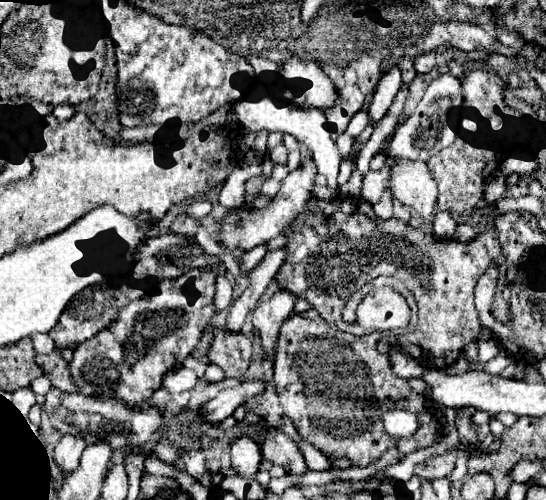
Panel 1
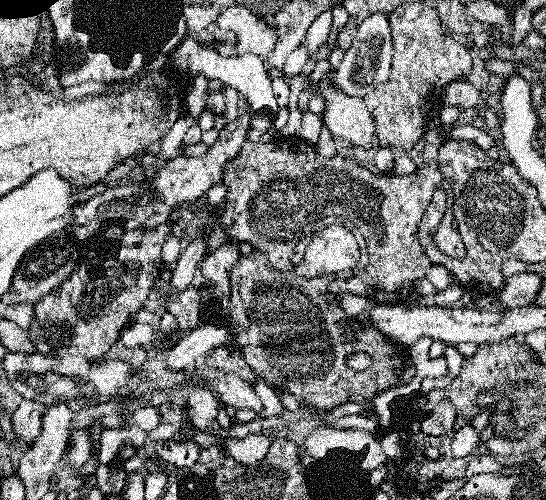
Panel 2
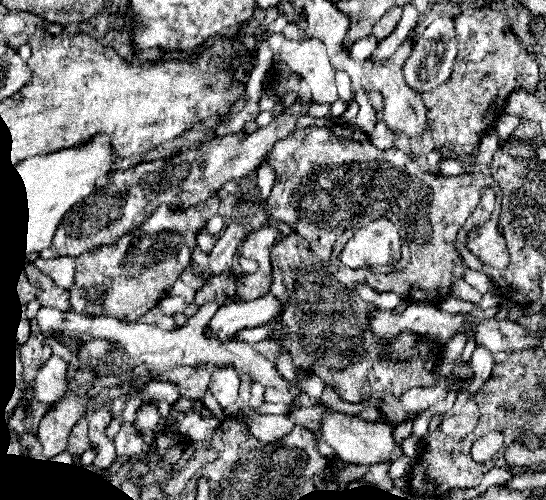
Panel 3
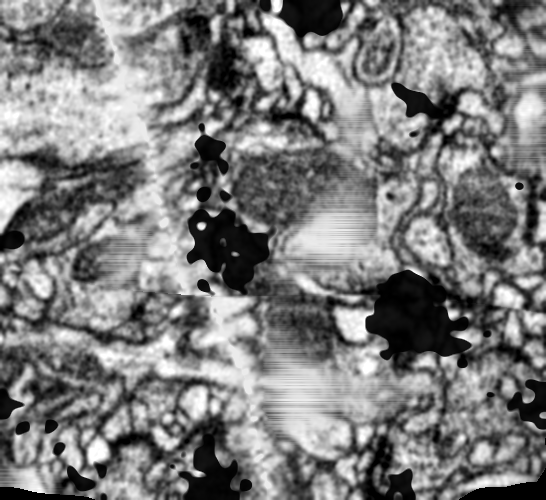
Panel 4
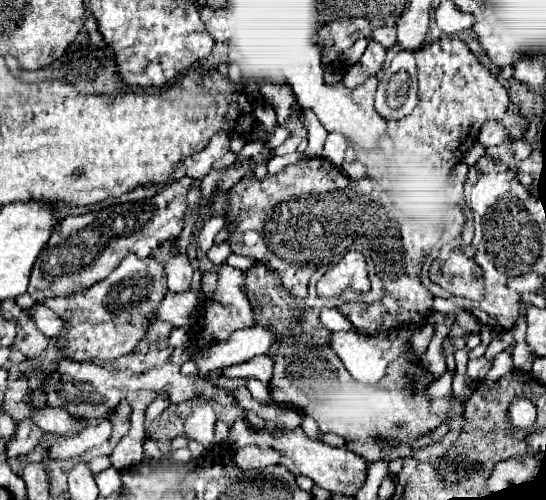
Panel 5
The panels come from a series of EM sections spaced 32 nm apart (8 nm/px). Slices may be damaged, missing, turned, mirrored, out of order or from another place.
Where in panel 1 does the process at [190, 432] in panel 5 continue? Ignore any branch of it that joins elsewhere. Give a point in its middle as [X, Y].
[246, 455]

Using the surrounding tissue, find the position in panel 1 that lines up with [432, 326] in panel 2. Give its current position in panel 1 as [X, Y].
[476, 393]

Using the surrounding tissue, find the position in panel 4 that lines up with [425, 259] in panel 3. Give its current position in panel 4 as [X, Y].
[367, 253]

